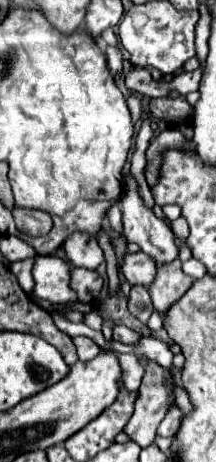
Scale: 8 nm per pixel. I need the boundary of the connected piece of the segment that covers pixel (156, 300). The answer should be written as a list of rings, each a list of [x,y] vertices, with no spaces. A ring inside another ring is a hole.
[[[172,260],[170,264],[156,264],[156,270],[156,278],[148,286],[148,292],[154,308],[164,316],[166,308],[170,308],[170,304],[184,296],[184,292],[192,286],[194,278],[182,272],[180,260]]]

